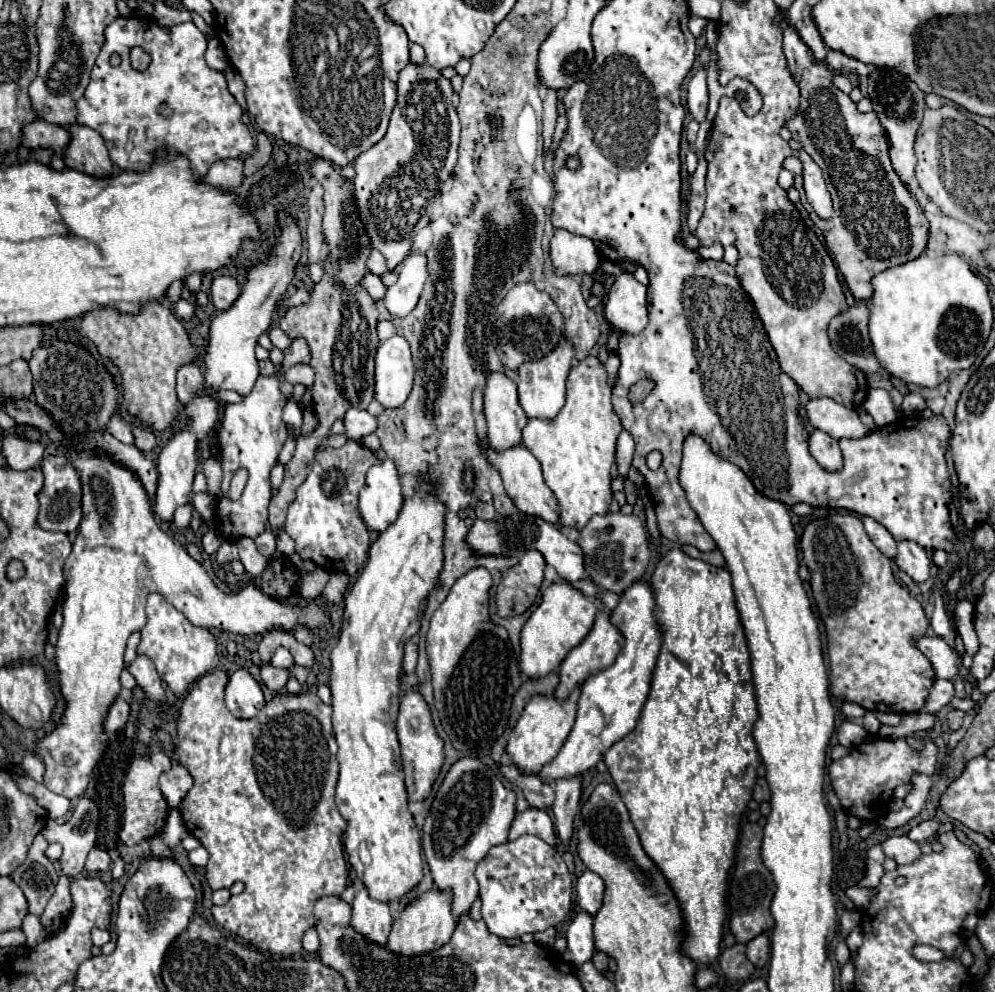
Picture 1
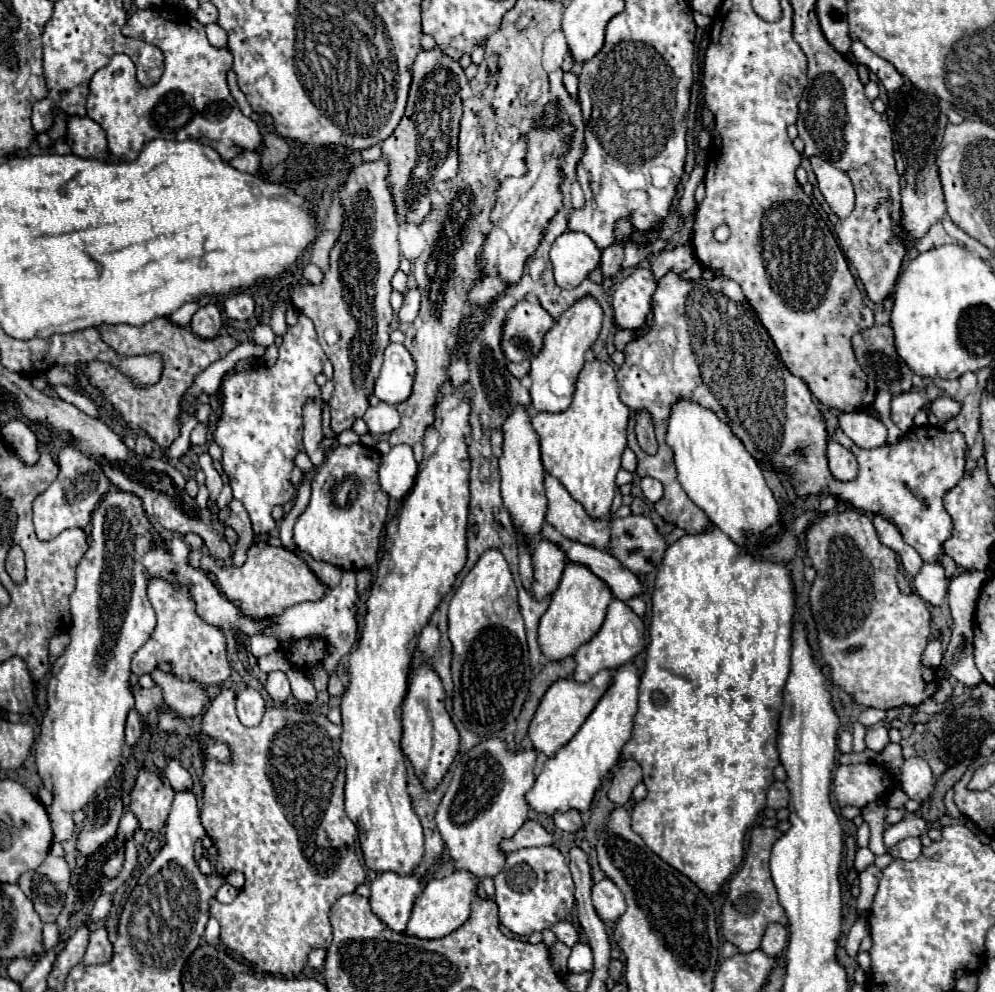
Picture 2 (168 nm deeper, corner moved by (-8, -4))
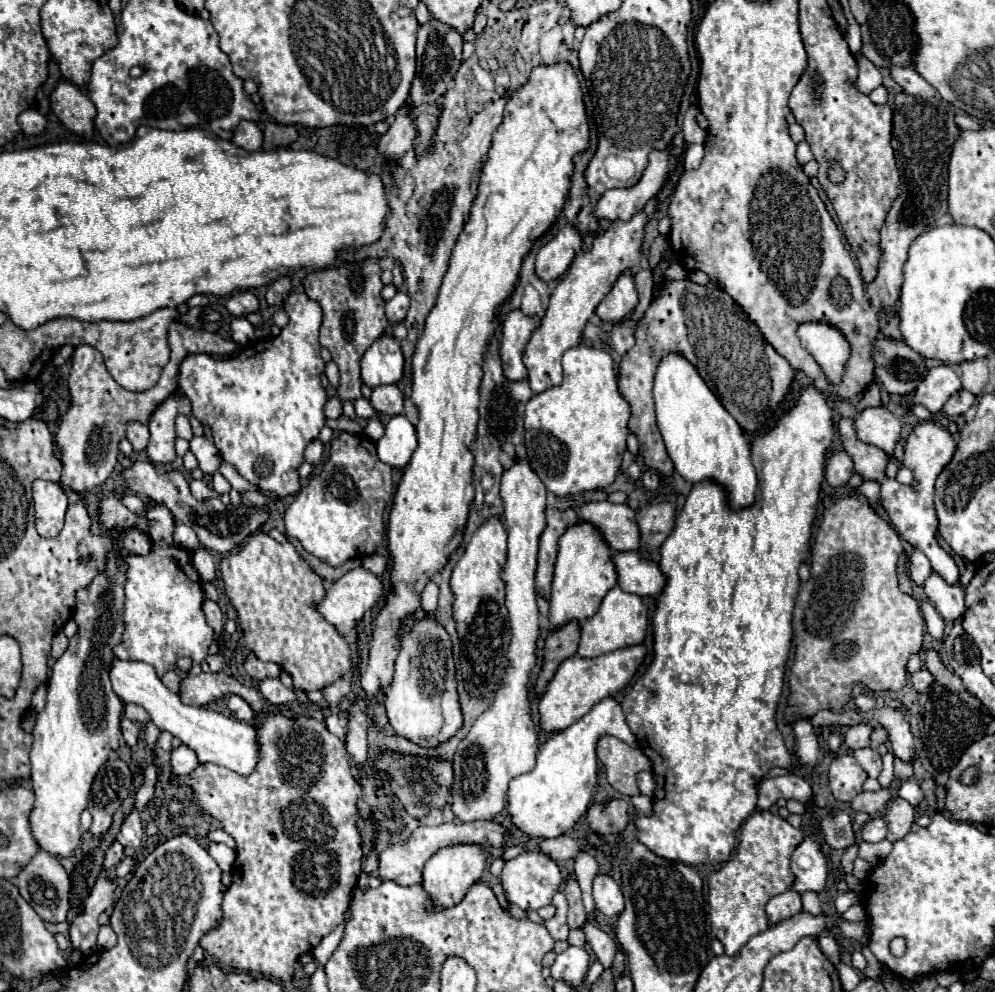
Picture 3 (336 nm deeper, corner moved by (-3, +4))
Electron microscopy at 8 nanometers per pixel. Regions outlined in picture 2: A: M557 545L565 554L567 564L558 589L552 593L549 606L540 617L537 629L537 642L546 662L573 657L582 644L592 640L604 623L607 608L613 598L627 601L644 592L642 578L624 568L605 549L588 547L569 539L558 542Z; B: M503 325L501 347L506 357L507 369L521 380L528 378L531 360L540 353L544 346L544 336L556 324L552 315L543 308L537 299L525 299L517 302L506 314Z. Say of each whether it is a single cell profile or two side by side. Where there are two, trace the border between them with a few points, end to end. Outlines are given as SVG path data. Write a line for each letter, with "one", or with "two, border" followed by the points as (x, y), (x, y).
A: two, border (567, 562), (571, 561), (585, 565), (605, 584), (613, 597)
B: one

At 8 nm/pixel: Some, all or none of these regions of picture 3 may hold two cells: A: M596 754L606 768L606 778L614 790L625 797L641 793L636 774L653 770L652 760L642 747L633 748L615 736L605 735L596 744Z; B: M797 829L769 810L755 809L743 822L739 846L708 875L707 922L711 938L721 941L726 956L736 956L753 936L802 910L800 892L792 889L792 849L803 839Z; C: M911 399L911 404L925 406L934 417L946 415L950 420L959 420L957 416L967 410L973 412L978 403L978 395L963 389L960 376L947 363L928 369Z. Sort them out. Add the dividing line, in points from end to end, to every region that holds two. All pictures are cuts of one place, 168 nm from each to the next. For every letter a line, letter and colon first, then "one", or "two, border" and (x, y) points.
A: one
B: two, border (791, 887), (773, 895), (766, 902), (766, 916), (770, 924)
C: two, border (962, 389), (959, 389), (942, 406), (941, 414)

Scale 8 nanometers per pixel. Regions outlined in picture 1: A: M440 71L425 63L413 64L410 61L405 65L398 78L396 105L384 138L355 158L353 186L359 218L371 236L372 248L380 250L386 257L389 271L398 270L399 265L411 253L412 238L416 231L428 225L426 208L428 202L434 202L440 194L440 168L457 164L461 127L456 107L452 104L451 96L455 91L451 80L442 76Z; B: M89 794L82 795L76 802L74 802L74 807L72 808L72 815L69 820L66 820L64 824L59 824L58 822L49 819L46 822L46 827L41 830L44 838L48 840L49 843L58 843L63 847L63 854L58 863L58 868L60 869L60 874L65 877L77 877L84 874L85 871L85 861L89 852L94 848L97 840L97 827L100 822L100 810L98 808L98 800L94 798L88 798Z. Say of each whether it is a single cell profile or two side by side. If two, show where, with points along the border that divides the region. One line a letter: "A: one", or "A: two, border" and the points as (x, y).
A: one
B: one

